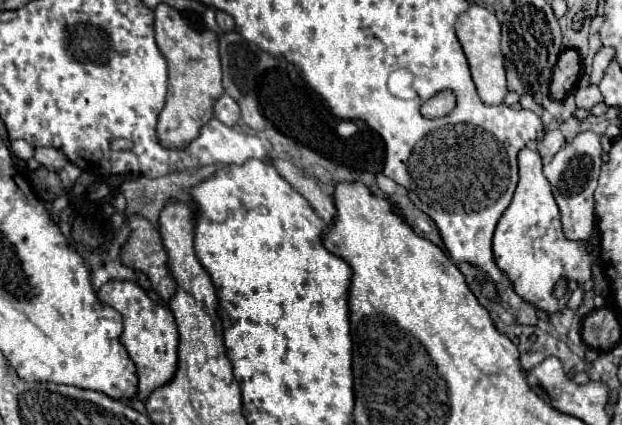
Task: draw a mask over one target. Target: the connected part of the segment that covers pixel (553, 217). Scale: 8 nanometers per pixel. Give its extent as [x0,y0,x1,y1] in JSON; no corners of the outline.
[492,147,592,313]

